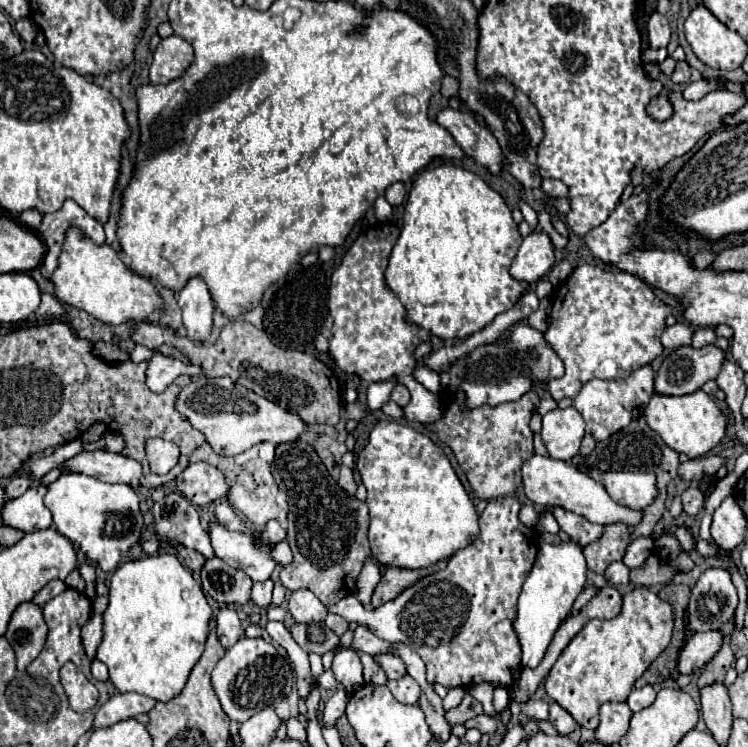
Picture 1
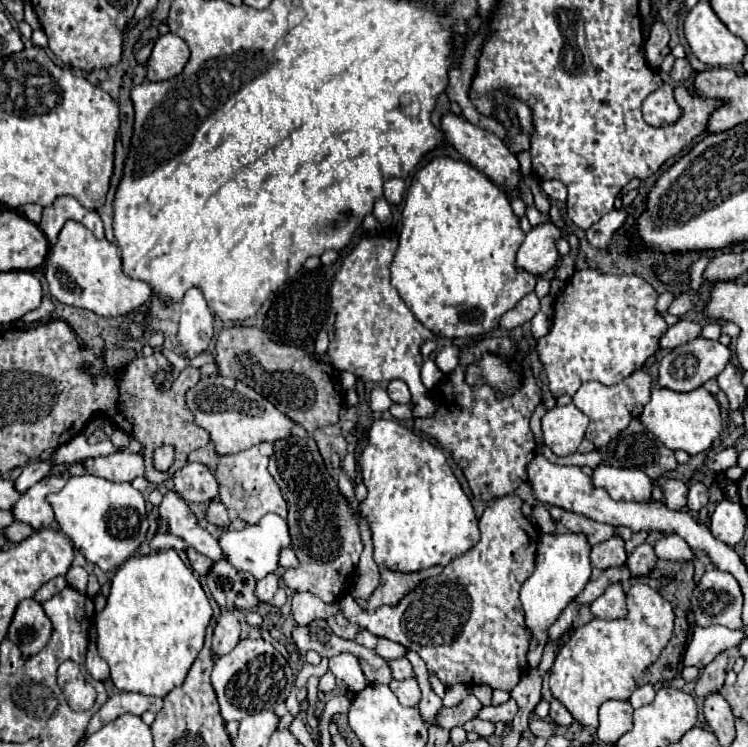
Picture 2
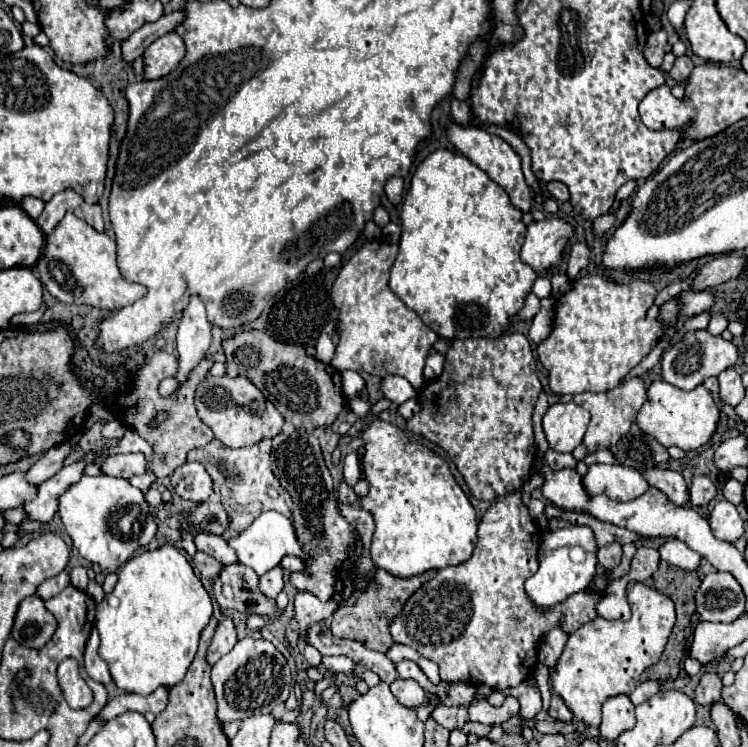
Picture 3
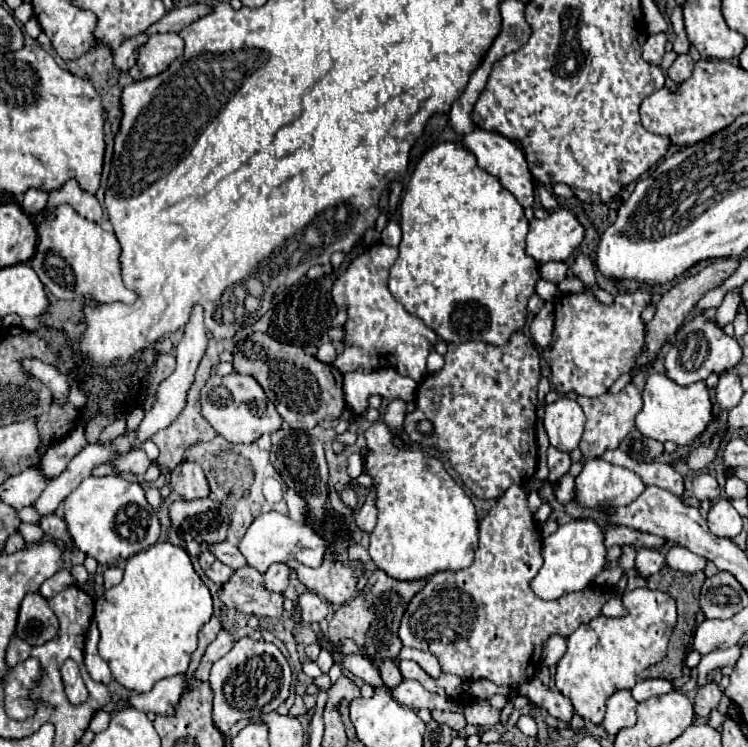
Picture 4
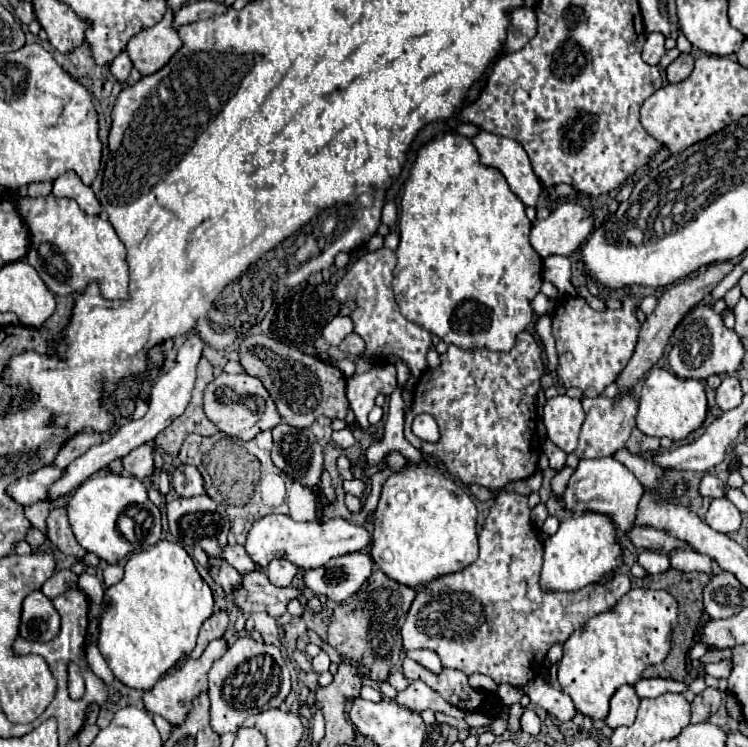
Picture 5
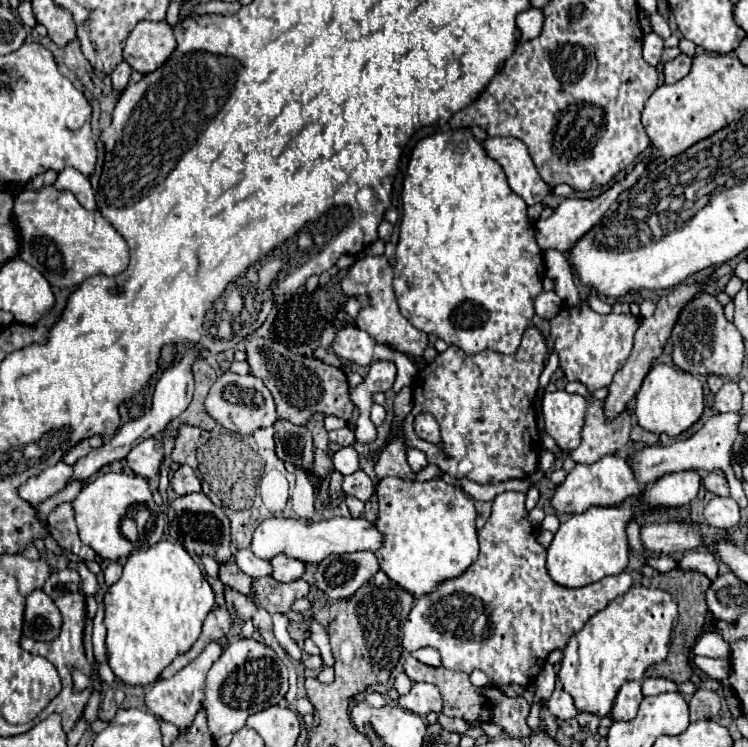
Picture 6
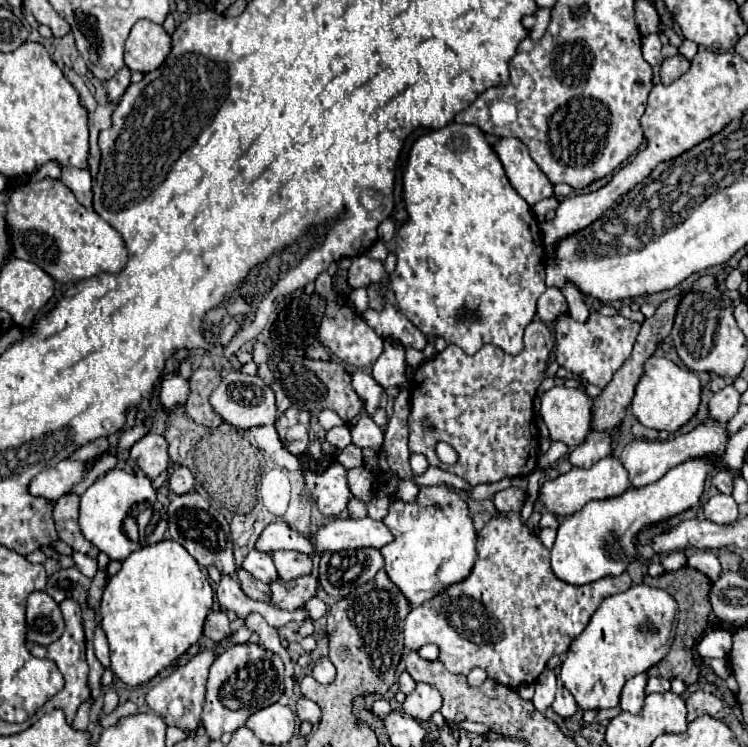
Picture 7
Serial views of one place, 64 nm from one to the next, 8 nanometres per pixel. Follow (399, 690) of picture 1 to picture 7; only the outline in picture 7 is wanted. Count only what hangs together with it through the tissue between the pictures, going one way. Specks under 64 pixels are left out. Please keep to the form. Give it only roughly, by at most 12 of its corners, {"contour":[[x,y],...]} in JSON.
{"contour":[[418,682],[402,710],[426,722],[442,706],[438,688]]}

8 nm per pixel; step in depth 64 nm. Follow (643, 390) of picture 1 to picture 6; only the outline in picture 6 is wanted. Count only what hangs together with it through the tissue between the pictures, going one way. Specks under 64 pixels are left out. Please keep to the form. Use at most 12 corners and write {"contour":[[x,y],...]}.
{"contour":[[590,398],[574,462],[592,464],[630,440],[626,408],[608,420],[604,402]]}

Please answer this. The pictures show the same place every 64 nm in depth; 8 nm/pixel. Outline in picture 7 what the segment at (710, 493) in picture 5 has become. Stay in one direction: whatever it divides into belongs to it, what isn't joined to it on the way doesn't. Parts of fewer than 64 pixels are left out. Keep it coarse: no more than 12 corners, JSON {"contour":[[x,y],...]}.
{"contour":[[716,470],[712,486],[722,494],[732,494],[732,476]]}

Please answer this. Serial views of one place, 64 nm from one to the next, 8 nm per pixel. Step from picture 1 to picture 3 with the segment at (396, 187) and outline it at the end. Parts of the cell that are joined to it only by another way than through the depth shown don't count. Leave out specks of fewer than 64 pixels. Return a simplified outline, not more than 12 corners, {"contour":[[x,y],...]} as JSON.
{"contour":[[390,178],[384,192],[392,204],[402,202],[404,180]]}

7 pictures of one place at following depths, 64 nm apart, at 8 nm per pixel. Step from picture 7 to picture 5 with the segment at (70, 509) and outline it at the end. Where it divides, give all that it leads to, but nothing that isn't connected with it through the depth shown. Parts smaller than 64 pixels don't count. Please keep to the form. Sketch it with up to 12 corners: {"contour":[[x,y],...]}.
{"contour":[[64,508],[46,518],[48,540],[60,552],[82,558],[84,548],[72,534]]}

